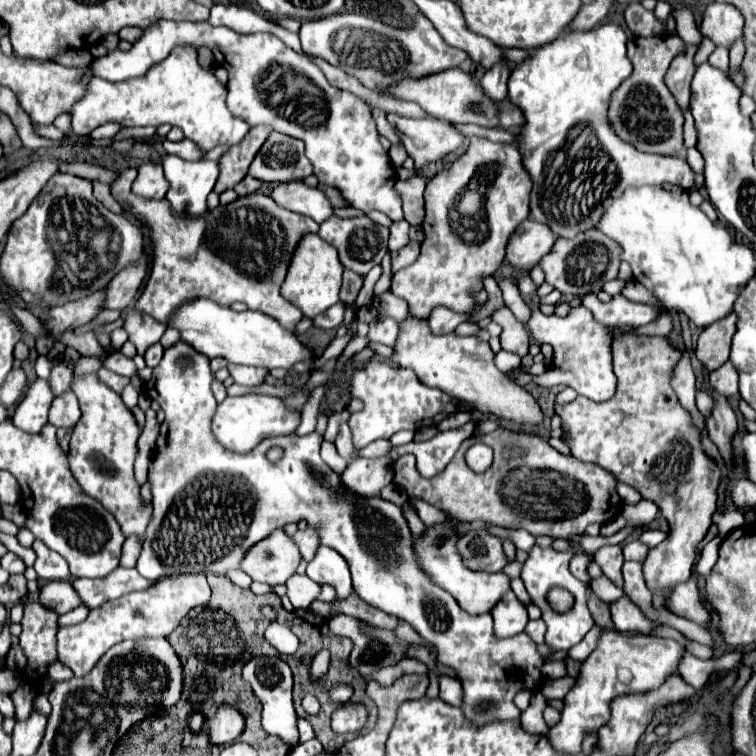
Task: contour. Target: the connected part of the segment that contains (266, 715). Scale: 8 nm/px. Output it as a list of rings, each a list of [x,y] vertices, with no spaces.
[[[256,655],[244,665],[244,679],[252,685],[254,695],[262,703],[262,727],[270,735],[278,735],[286,747],[288,755],[298,747],[298,717],[293,704],[293,673],[286,661],[280,657]]]

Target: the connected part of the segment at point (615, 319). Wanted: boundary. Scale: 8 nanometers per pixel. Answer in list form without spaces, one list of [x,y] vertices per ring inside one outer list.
[[[588,293],[588,297],[582,297],[582,305],[590,309],[594,317],[604,325],[620,323],[618,327],[622,325],[640,327],[654,321],[654,317],[658,315],[658,311],[652,305],[628,301],[624,295],[616,295],[610,303],[602,303],[594,293]]]

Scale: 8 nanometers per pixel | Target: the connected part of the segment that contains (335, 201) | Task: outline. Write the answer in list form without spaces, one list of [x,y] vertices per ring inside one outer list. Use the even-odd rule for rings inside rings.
[[[318,185],[316,189],[324,191],[324,193],[328,195],[328,199],[332,201],[332,205],[334,205],[334,207],[348,207],[348,203],[342,199],[342,195],[340,195],[336,189],[332,189],[332,187],[328,187],[328,185]]]

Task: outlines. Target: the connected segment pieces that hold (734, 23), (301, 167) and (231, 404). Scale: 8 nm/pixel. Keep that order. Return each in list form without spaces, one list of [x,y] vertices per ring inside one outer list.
[[[714,3],[710,7],[710,15],[702,15],[700,31],[706,35],[714,45],[732,47],[736,39],[742,37],[742,23],[740,11],[728,3]]]
[[[272,131],[254,157],[248,173],[260,181],[286,183],[302,181],[312,175],[312,165],[304,155],[304,143],[300,139]]]
[[[240,395],[240,397],[226,397],[218,405],[212,421],[212,431],[224,447],[238,453],[246,453],[268,437],[294,433],[298,425],[300,425],[300,413],[288,411],[282,399],[268,395]]]

